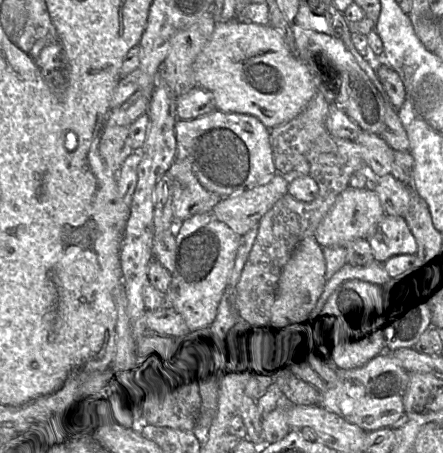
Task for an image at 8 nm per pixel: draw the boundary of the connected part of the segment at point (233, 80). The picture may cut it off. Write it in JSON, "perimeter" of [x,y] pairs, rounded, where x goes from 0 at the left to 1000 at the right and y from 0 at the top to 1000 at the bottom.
{"perimeter":[[[530,42],[512,51],[485,53],[474,88],[438,135],[436,155],[445,188],[442,192],[456,192],[481,208],[488,243],[569,254],[585,263],[607,287],[668,258],[693,234],[718,201],[695,150],[675,124],[652,106],[643,84],[625,64],[616,62],[607,53],[582,55],[542,42]]]}

